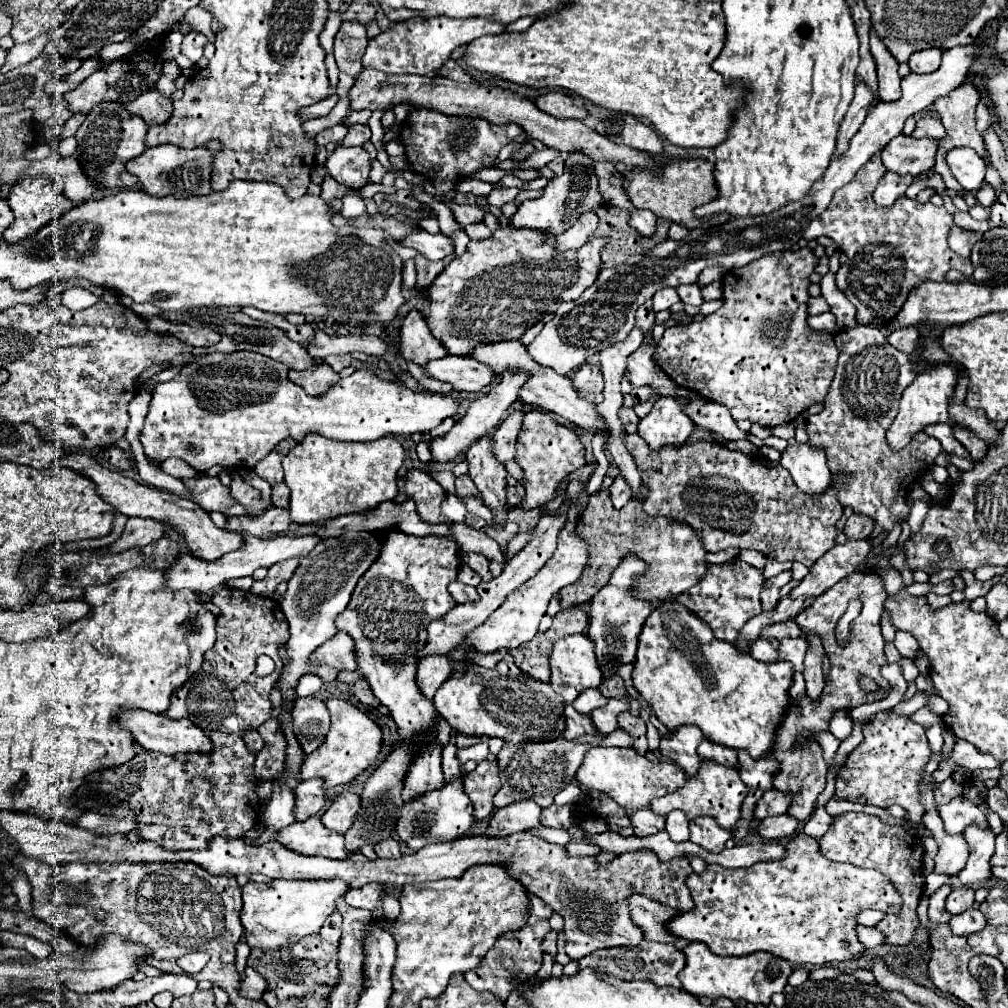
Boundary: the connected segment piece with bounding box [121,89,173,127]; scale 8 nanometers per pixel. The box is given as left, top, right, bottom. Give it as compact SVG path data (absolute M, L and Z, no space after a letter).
M149 89L145 93L141 93L137 99L121 103L125 107L127 113L131 115L141 115L141 119L153 127L153 125L161 125L167 123L167 119L173 113L173 105L171 99L161 95L157 89Z

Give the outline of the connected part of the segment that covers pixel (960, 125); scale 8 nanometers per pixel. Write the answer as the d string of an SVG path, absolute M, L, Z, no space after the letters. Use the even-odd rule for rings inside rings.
M963 83L963 85L957 87L955 91L951 91L949 95L945 95L945 97L941 97L941 99L935 101L935 109L937 109L939 117L941 117L941 123L943 123L945 131L947 131L945 139L941 139L939 142L935 157L935 171L942 176L946 188L954 190L959 195L963 194L964 189L953 177L947 163L944 162L942 155L945 151L953 149L953 147L971 147L971 149L975 149L975 151L979 153L979 157L981 157L987 165L991 165L991 161L985 159L983 137L981 137L981 133L975 129L975 105L977 105L977 101L979 101L979 93L977 93L977 89L975 89L973 85L969 85L969 83Z

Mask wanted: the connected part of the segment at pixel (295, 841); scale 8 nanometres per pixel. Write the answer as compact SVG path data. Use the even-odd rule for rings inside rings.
M309 817L307 821L295 821L285 827L285 831L275 833L275 841L281 841L283 847L291 847L299 855L321 855L329 859L345 859L343 835L325 829L319 817Z

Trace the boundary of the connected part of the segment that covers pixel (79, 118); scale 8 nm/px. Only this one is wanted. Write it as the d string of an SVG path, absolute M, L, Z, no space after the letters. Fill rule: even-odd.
M73 115L65 125L63 125L63 129L61 129L61 137L71 137L71 135L75 135L75 131L77 131L77 127L81 125L85 121L85 115Z

